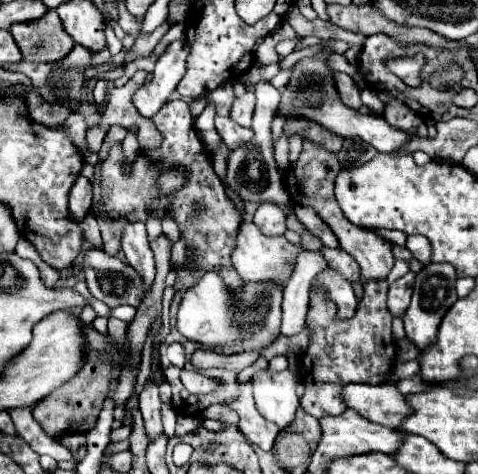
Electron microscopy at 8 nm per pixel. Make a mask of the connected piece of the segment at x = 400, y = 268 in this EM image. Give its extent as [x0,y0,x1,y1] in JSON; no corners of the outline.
[387,259,409,283]

